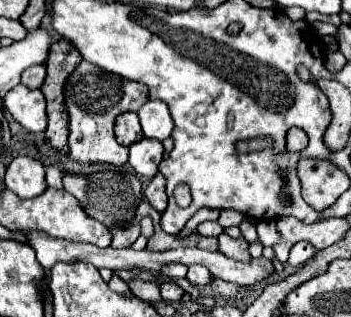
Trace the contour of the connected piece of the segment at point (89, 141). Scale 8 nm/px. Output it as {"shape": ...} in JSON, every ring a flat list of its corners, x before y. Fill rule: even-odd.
{"shape":[[82,61,66,79,64,87,64,105,68,113,70,133,68,149,74,161,80,163,112,163,124,165,128,161,128,147,120,145,114,137,114,121,120,113,136,111,148,101,148,87,138,81,122,79,114,73]]}

